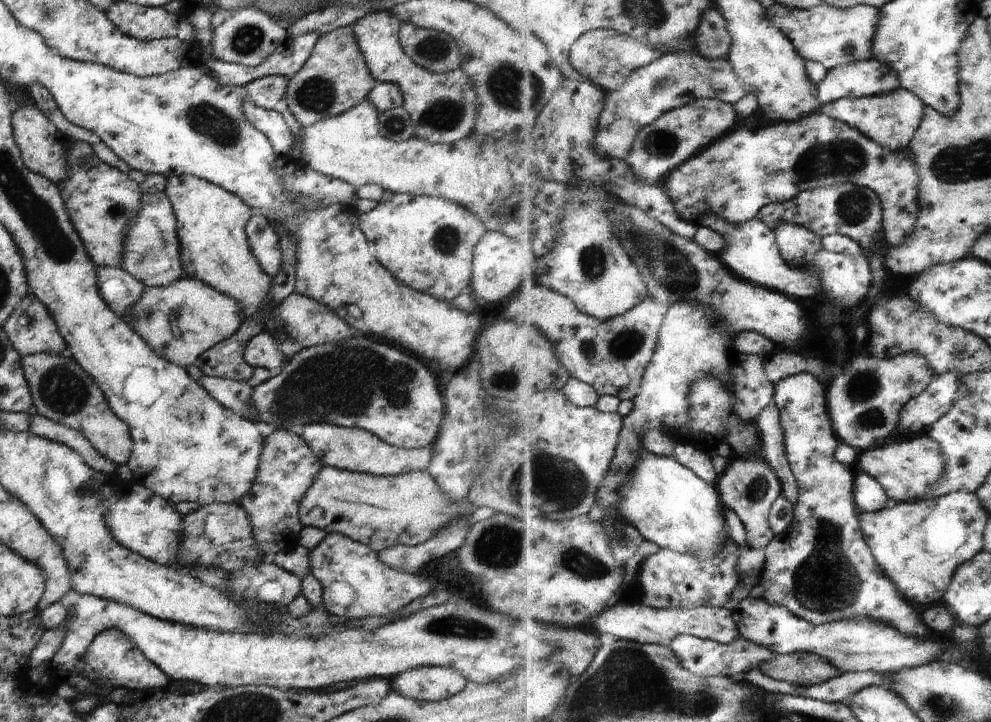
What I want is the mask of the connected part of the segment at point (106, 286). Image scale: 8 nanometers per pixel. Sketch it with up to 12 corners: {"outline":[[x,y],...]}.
{"outline":[[96,266],[102,300],[125,319],[145,284],[116,266]]}

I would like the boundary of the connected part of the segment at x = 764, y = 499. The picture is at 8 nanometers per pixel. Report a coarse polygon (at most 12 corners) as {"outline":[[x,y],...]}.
{"outline":[[760,447],[733,453],[716,484],[745,525],[748,546],[768,548],[770,515],[784,495]]}

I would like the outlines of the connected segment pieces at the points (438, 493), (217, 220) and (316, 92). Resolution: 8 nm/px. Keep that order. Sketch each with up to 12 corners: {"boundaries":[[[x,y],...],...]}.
{"boundaries":[[[320,468],[303,527],[377,553],[474,510],[427,470]],[[192,175],[166,179],[182,270],[264,308],[272,276],[250,252],[254,211]],[[351,25],[320,35],[287,83],[300,126],[376,86]]]}

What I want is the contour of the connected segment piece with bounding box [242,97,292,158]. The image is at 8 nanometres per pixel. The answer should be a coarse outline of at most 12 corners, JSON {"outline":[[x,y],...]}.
{"outline":[[242,100],[244,118],[287,158],[292,133],[278,112]]}

